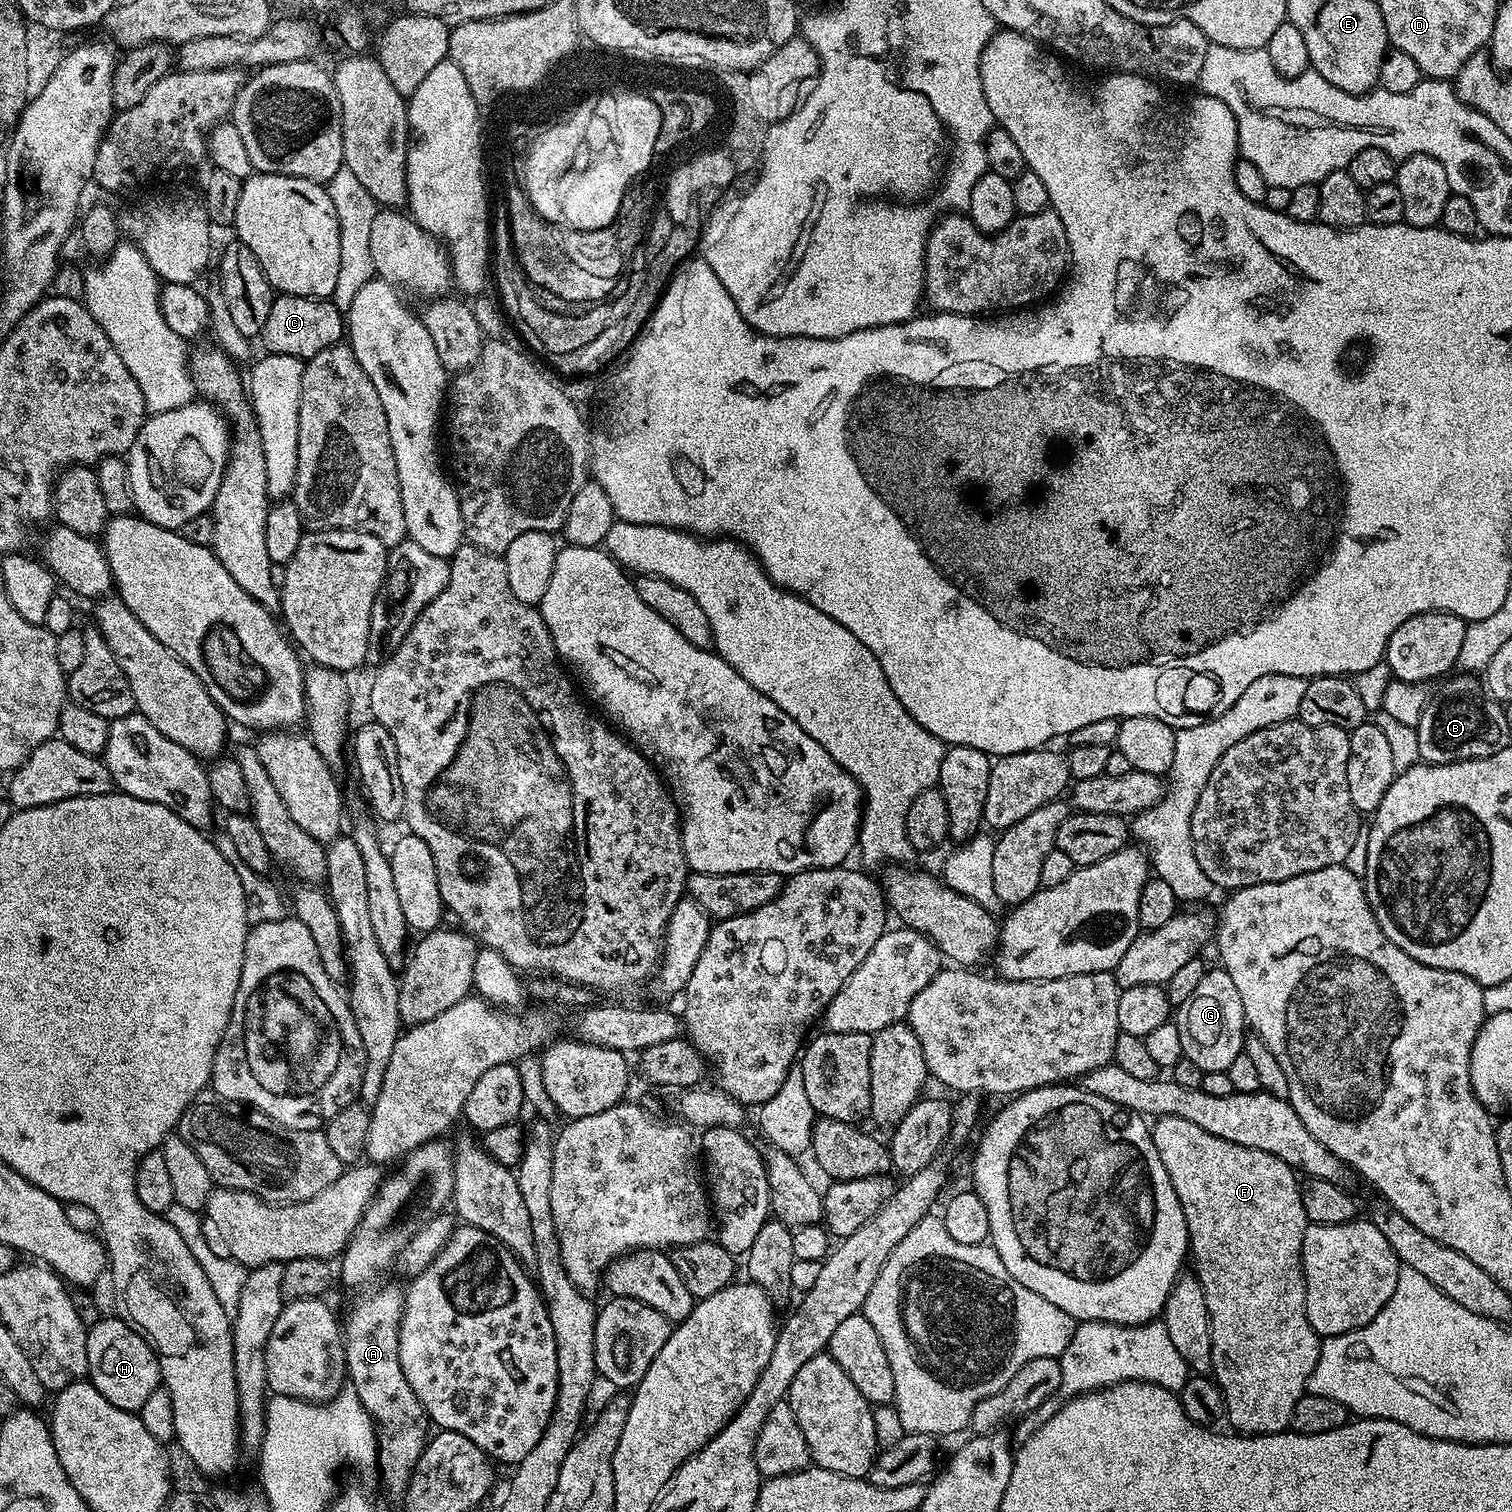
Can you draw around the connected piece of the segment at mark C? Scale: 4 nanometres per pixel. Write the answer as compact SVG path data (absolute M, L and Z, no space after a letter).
M280 294L273 299L270 314L266 314L262 341L271 354L290 354L306 362L314 354L322 354L322 350L341 343L345 336L345 313L331 299Z

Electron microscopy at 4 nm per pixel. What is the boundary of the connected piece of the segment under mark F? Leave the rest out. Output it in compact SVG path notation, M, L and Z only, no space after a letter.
M1161 1116L1151 1125L1152 1141L1158 1150L1158 1158L1162 1158L1162 1166L1166 1166L1166 1174L1170 1174L1170 1182L1174 1186L1174 1194L1178 1194L1178 1202L1184 1211L1186 1218L1186 1226L1188 1227L1188 1242L1190 1245L1191 1263L1196 1263L1194 1274L1200 1279L1200 1285L1204 1291L1206 1298L1206 1310L1210 1314L1210 1330L1212 1331L1212 1370L1211 1375L1219 1384L1222 1394L1224 1395L1224 1411L1226 1413L1227 1423L1232 1423L1237 1433L1240 1434L1267 1434L1270 1432L1285 1431L1291 1425L1292 1415L1294 1414L1294 1406L1301 1398L1306 1395L1308 1379L1314 1370L1314 1366L1320 1357L1320 1346L1322 1338L1314 1330L1314 1326L1310 1326L1310 1318L1306 1318L1306 1290L1304 1289L1304 1267L1302 1266L1302 1238L1306 1234L1309 1222L1306 1218L1306 1210L1302 1206L1302 1184L1298 1179L1297 1173L1286 1162L1282 1162L1282 1158L1274 1158L1274 1154L1266 1154L1266 1150L1254 1150L1250 1146L1238 1146L1238 1142L1226 1142L1226 1138L1218 1138L1218 1134L1210 1134L1210 1130L1202 1130L1202 1126L1194 1126L1194 1122L1186 1122L1186 1118L1178 1118L1177 1116Z

